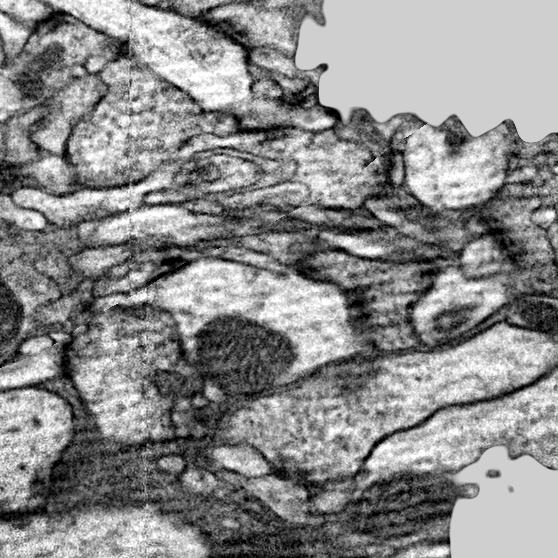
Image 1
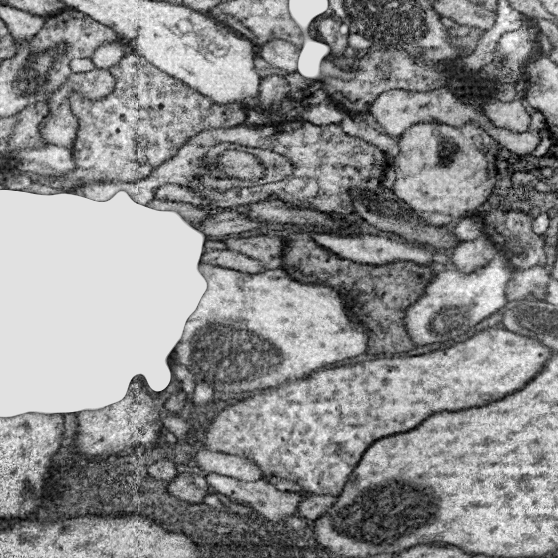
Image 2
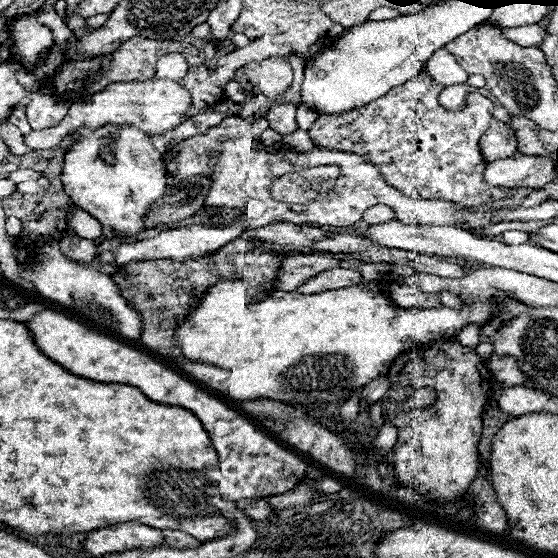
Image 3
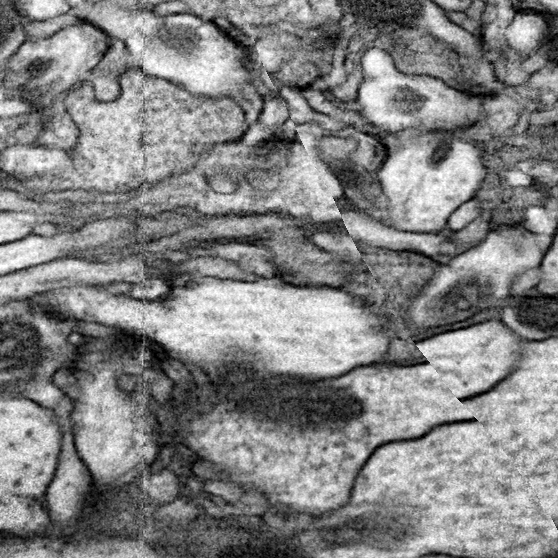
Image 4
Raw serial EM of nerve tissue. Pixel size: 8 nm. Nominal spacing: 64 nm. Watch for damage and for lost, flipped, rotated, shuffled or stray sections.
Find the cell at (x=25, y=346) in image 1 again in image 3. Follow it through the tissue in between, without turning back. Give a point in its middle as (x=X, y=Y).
(x=505, y=370)

